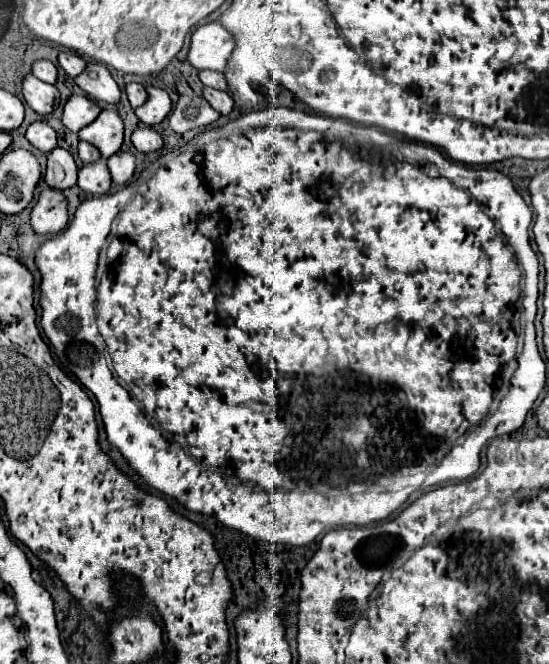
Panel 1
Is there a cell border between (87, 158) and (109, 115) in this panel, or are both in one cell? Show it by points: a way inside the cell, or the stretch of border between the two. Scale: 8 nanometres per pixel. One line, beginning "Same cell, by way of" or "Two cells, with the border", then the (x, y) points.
Two cells, with the border (79, 141), (89, 142), (90, 144), (92, 144), (92, 146), (98, 148), (100, 154), (103, 156), (103, 159)

